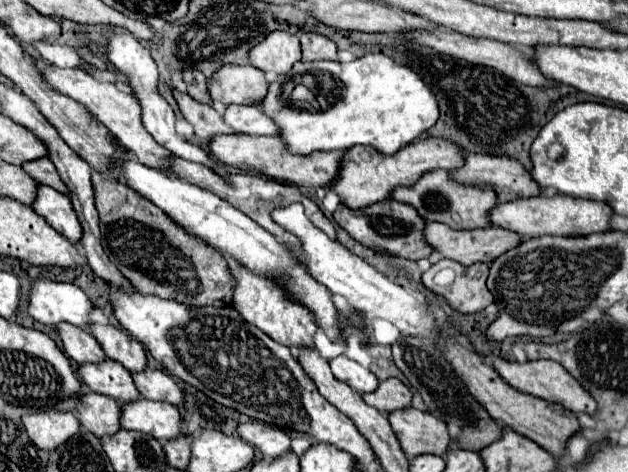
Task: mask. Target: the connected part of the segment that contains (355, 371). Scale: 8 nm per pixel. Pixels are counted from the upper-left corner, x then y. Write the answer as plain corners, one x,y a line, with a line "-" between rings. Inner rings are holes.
336,356
330,360
330,368
334,372
334,376
342,382
348,382
348,386
352,390
356,390
358,394
364,392
374,392
378,388
378,378
364,366
360,366
358,362
350,360
348,356

